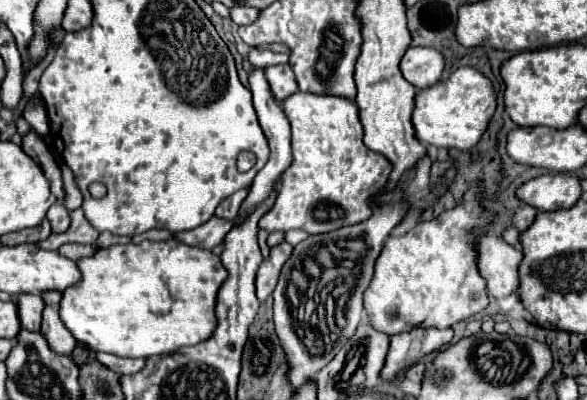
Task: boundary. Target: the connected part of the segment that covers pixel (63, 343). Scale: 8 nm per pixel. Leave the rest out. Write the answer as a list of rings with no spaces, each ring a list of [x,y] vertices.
[[[43,293],[45,299],[45,313],[43,313],[43,325],[41,325],[41,335],[47,339],[49,349],[57,355],[71,357],[73,349],[77,347],[77,339],[69,333],[69,329],[63,325],[59,319],[59,301],[61,293]]]

